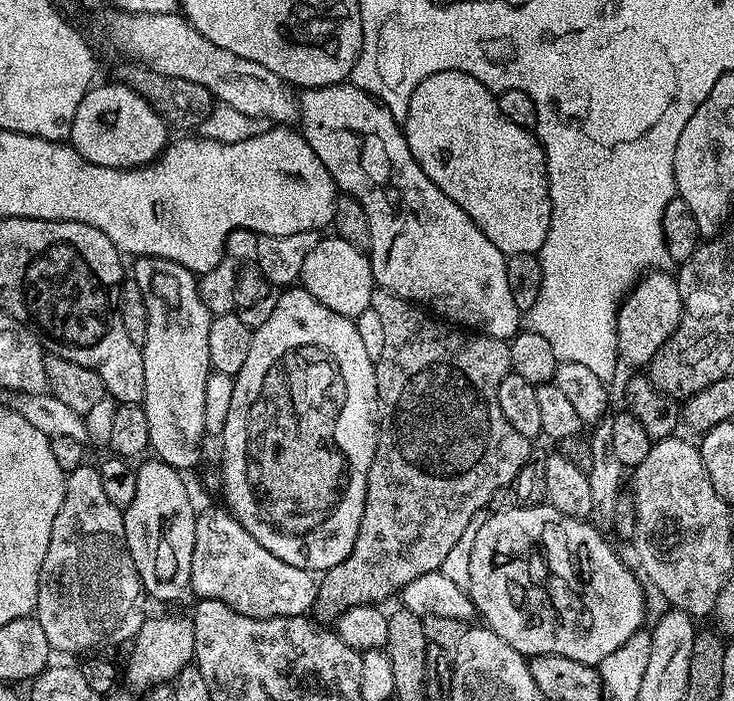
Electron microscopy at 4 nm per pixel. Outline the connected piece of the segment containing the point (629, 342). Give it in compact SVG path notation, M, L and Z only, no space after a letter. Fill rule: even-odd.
M652 270L641 275L628 295L616 309L616 354L628 364L646 366L658 350L674 334L684 313L684 300L680 296L677 277L668 270Z

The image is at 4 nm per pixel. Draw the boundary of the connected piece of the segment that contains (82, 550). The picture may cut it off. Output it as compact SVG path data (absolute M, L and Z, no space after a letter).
M83 464L80 465L76 470L67 473L65 477L65 484L64 484L64 498L62 502L62 506L59 507L59 512L56 518L54 518L54 525L53 530L51 530L50 534L50 544L46 548L46 557L43 558L42 562L42 570L39 572L39 590L38 590L38 598L36 599L36 607L34 609L34 615L36 617L36 621L40 623L42 626L42 630L46 630L46 638L50 642L50 646L55 650L57 653L59 652L88 652L91 653L93 650L91 648L96 648L99 644L120 644L125 640L125 642L131 642L135 640L136 635L138 634L138 630L142 626L142 622L146 618L146 611L144 612L144 600L146 601L147 592L144 588L144 583L141 581L141 576L138 574L137 567L134 565L134 558L130 557L130 550L129 547L126 546L126 538L125 538L125 522L124 522L124 515L123 511L114 506L114 504L110 501L110 498L103 492L103 485L101 480L101 474L99 469L95 466L90 464Z

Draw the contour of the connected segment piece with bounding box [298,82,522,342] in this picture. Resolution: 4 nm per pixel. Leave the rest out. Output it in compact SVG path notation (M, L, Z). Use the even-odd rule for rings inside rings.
M351 82L331 84L325 88L306 88L298 96L298 128L304 141L310 146L310 150L314 150L314 154L320 159L322 166L326 166L337 189L345 196L353 196L362 206L362 210L366 210L366 222L370 222L370 242L367 251L370 253L372 278L376 288L384 288L387 292L398 294L404 300L411 300L413 304L431 310L437 317L443 318L453 325L463 326L465 329L475 330L505 342L521 331L522 314L518 310L518 306L514 306L510 286L506 286L505 253L500 252L498 246L494 246L494 242L490 242L490 238L486 238L486 234L482 234L482 230L478 230L475 222L450 198L446 198L446 194L442 194L442 190L438 190L438 186L434 186L434 182L430 178L426 178L422 166L418 166L414 154L410 154L410 146L404 137L403 127L398 123L397 117L390 114L386 105L381 104L366 90L354 86Z

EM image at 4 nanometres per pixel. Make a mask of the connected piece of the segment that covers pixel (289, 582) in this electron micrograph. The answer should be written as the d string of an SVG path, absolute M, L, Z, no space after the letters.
M227 507L200 508L196 513L194 530L194 554L190 566L190 588L201 600L226 602L230 610L246 614L250 618L278 618L279 616L303 616L313 611L318 591L318 580L311 572L274 558L266 546L258 546L254 538L232 517Z

